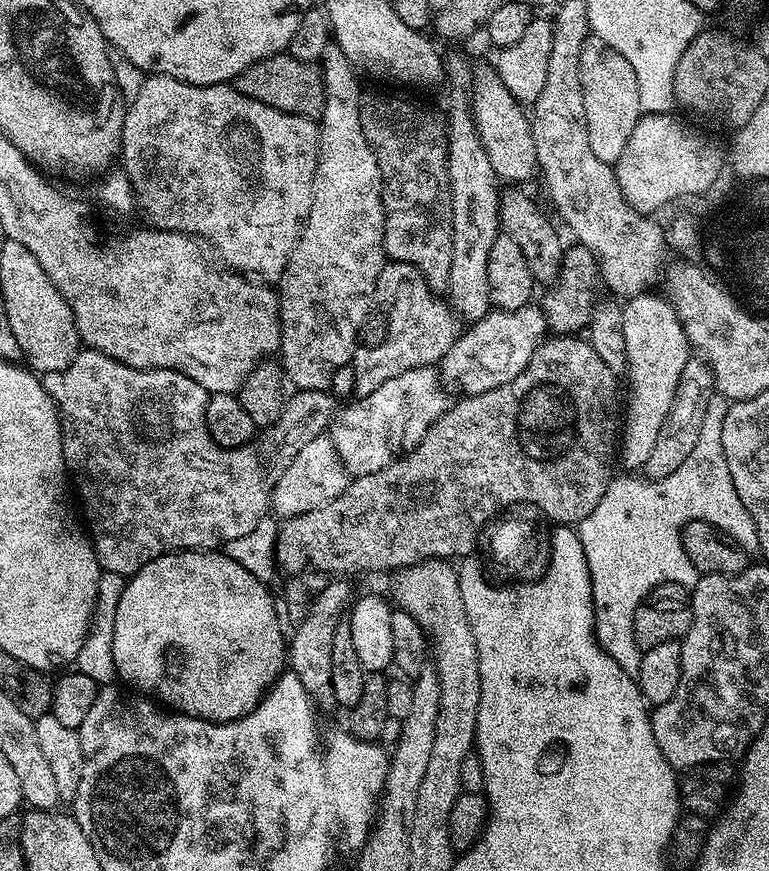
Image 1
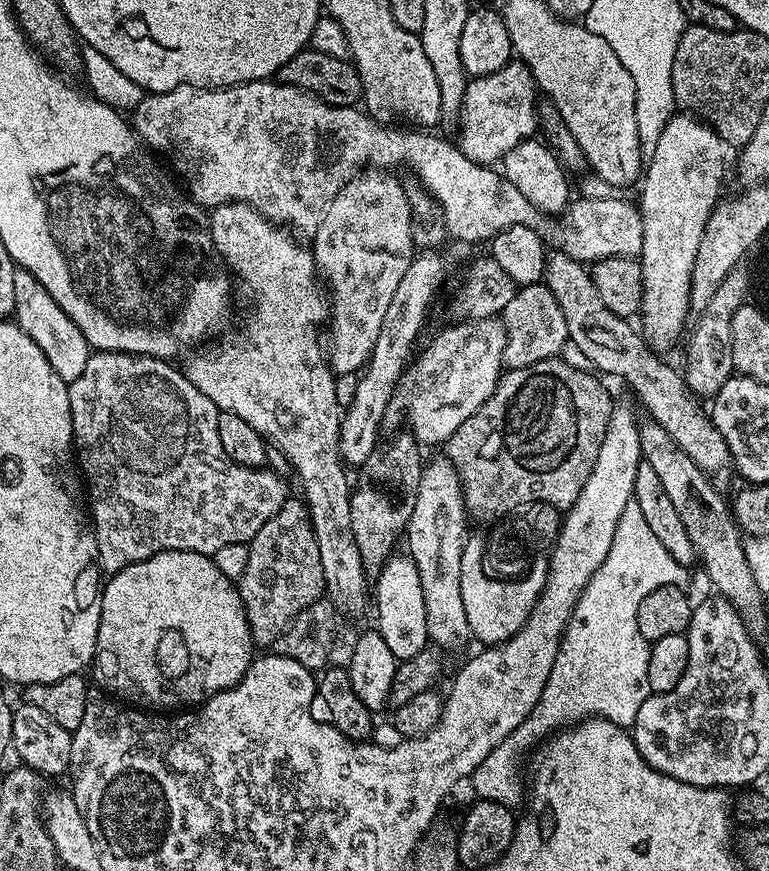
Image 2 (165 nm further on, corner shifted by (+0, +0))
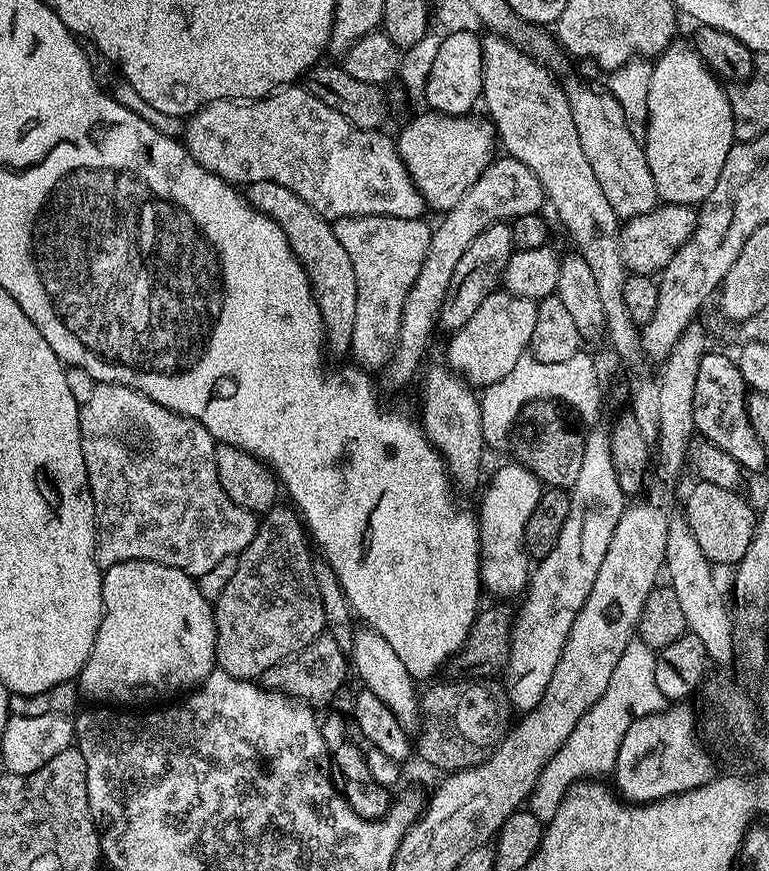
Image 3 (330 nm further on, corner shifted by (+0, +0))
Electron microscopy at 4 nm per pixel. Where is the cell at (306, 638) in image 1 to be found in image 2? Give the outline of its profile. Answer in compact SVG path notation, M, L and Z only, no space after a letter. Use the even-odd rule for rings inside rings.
M403 430L397 434L393 440L385 439L377 447L376 451L366 458L364 464L359 465L357 476L354 476L354 487L352 488L352 497L350 498L350 518L352 519L352 530L354 542L358 548L358 554L362 560L362 566L369 577L375 578L380 575L385 564L393 559L396 543L401 543L405 535L408 519L414 510L416 501L416 490L420 486L420 479L426 467L426 460L420 457L422 445L411 431Z

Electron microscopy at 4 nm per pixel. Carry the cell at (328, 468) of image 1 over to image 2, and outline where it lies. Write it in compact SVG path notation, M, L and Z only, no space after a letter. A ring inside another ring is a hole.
M424 250L413 255L410 270L406 270L402 282L398 282L398 291L386 310L382 330L378 330L378 342L374 344L372 357L359 373L357 396L352 398L352 404L340 417L340 454L345 465L364 464L366 458L370 458L370 454L378 447L378 441L381 439L380 423L383 422L384 415L390 412L392 394L413 359L412 347L424 328L428 307L431 306L436 290L448 272L448 260L444 254L440 250Z

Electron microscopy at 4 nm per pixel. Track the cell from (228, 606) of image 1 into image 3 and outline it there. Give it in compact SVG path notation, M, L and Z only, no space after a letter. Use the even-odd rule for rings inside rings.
M153 560L118 562L103 569L102 575L104 617L98 626L98 638L90 650L90 658L78 677L78 687L87 699L89 696L92 702L104 706L132 706L128 704L195 689L214 671L216 614L193 577Z

